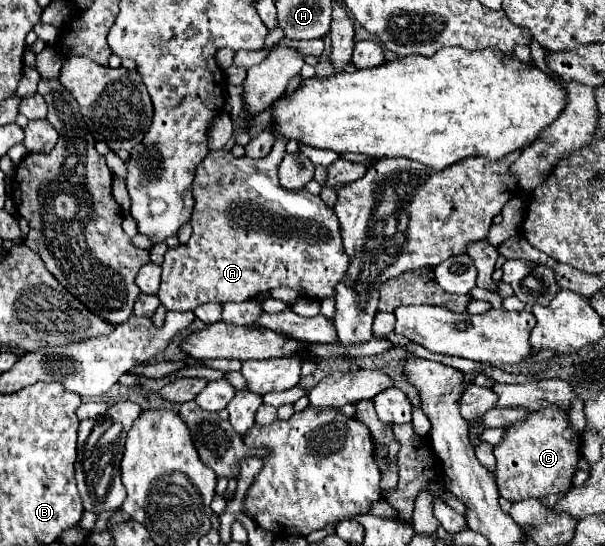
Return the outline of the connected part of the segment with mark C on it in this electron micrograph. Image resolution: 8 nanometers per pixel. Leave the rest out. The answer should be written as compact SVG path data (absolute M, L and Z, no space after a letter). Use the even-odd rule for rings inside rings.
M547 407L535 411L529 419L507 427L505 439L495 447L495 479L499 495L511 503L519 503L529 497L547 497L571 489L571 475L577 469L581 437L571 429L565 411L559 407ZM575 435L575 443L571 439Z

